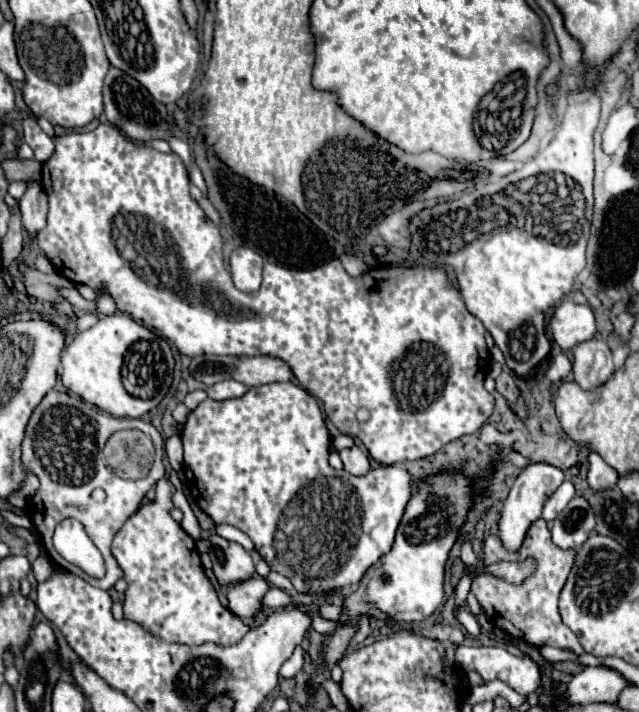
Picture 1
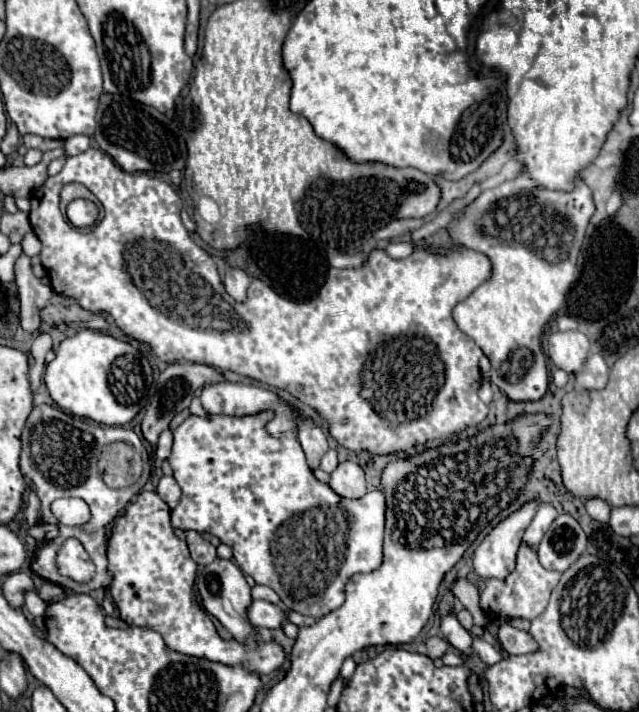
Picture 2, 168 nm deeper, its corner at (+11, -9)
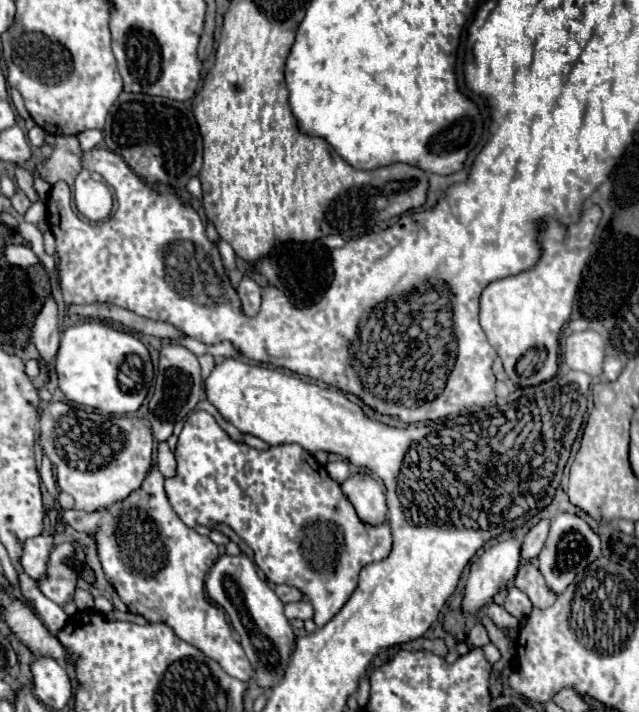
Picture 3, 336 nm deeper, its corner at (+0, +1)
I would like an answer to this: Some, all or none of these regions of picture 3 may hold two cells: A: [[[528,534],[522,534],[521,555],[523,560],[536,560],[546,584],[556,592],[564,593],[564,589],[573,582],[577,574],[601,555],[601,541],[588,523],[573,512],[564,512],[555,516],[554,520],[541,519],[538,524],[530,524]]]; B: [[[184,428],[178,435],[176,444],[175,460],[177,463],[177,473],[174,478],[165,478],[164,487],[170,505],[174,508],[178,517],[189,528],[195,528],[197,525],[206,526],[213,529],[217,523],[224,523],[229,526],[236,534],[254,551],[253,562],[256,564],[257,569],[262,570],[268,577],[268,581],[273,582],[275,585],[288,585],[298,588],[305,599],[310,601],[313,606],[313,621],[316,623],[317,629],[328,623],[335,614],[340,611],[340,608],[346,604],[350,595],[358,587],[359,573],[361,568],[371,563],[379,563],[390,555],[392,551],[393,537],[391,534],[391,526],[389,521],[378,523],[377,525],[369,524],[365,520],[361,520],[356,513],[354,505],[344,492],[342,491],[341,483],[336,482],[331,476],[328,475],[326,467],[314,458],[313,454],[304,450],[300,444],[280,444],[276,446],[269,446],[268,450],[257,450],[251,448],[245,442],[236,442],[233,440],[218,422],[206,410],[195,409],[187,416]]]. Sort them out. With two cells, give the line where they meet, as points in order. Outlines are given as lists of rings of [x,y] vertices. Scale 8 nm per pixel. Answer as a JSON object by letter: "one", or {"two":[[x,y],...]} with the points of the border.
{"A":{"two":[[551,521],[547,537],[536,559]]},"B":"one"}

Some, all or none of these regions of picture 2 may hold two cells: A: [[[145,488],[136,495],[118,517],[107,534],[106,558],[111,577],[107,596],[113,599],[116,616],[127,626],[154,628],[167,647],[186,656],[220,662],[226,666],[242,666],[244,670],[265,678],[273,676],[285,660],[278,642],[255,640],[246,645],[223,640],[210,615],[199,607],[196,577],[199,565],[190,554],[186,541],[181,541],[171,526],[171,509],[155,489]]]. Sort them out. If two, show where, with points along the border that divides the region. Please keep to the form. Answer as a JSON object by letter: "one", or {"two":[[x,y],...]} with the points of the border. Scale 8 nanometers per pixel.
{"A":"one"}

